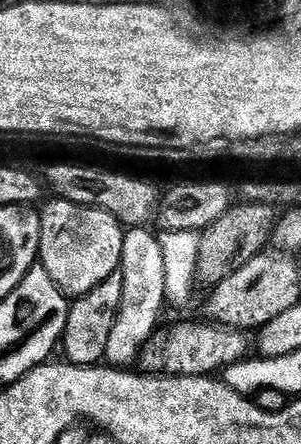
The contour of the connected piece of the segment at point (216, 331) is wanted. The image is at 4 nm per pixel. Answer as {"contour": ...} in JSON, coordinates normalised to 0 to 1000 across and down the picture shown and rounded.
{"contour":[[[601,725],[561,743],[515,748],[472,793],[468,815],[478,815],[492,824],[485,831],[502,838],[538,831],[551,845],[681,847],[724,840],[824,804],[834,766],[824,766],[811,745],[701,725],[678,727],[648,732]]]}

